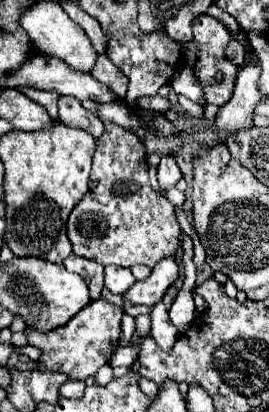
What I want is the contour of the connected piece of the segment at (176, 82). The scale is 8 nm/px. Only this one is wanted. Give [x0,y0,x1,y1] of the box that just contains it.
[171,66,205,108]

